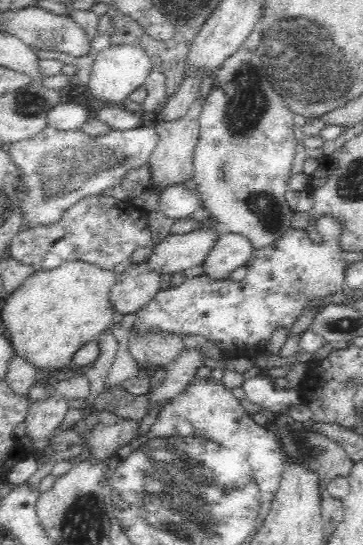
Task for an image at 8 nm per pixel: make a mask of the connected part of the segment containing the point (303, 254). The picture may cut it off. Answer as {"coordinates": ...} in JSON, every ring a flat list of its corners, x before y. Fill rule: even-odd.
{"coordinates":[[321,215,316,220,316,229,322,236,321,244,311,242,306,230,289,227,283,236,280,236,269,246,255,249,246,264,247,273,240,281,233,281,230,278,213,280,209,279,207,275,198,275,187,277,179,286,161,289,141,310,134,312,132,330,136,330,136,332,164,330,181,337,187,336,187,334,189,336,199,334,213,342,223,353,253,358,255,356,253,350,263,340,270,339,271,334,279,326,291,328,292,324,302,316,309,300,339,293,344,286,347,261,343,259,344,250,339,245,341,221,333,215]]}

